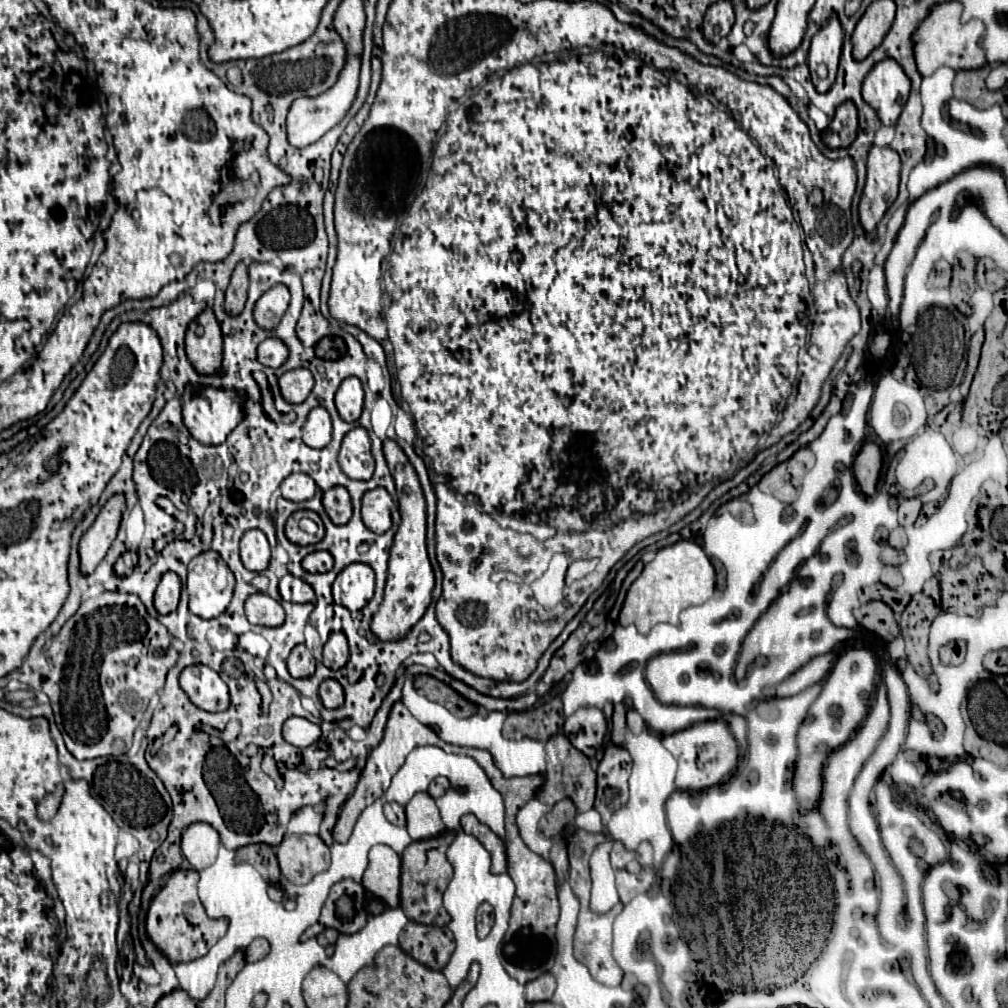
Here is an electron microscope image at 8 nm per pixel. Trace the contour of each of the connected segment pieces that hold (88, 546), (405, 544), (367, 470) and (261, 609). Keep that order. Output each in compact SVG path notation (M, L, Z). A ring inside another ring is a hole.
M121 494L109 498L109 502L101 508L95 522L91 524L91 528L81 536L81 542L79 542L81 574L85 576L91 574L97 568L97 564L105 558L109 546L113 544L113 538L117 536L123 510L125 510L125 498Z
M391 438L383 440L383 454L389 464L389 470L397 484L397 500L399 500L399 512L401 512L401 524L395 532L395 542L391 546L389 556L389 574L387 574L387 586L385 586L385 598L373 616L371 632L379 640L399 640L403 638L425 614L431 592L435 584L435 576L427 558L425 550L425 496L421 490L421 484L417 480L417 474L407 460L405 452L399 448L399 444Z
M355 426L343 438L339 450L339 466L353 480L369 480L375 470L371 456L371 440L365 428Z
M255 592L247 598L245 612L249 622L259 626L281 626L281 622L285 620L285 610L281 608L281 604L261 592Z

